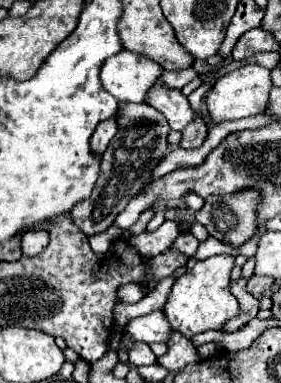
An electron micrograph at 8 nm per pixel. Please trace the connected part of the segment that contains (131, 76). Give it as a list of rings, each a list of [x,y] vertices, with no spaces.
[[[128,50],[110,56],[100,70],[100,82],[118,102],[144,102],[148,88],[162,74],[160,64]]]

